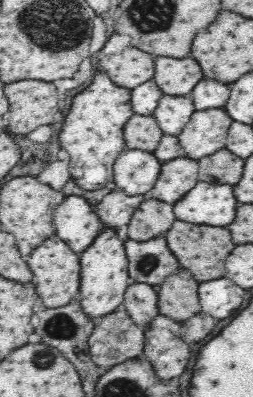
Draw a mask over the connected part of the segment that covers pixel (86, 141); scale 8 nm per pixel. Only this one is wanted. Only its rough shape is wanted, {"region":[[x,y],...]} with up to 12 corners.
{"region":[[97,74],[59,140],[83,190],[114,182],[133,114],[127,88]]}

